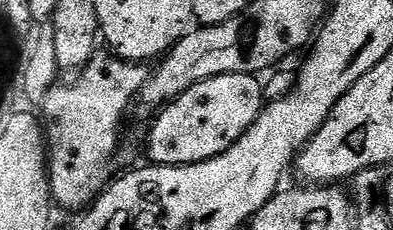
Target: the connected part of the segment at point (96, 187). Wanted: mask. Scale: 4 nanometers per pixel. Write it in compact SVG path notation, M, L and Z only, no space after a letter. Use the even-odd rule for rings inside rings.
M96 52L82 70L75 86L56 84L41 103L41 121L47 139L51 196L56 207L83 212L112 181L111 161L119 150L123 117L147 83L149 70L110 52Z

